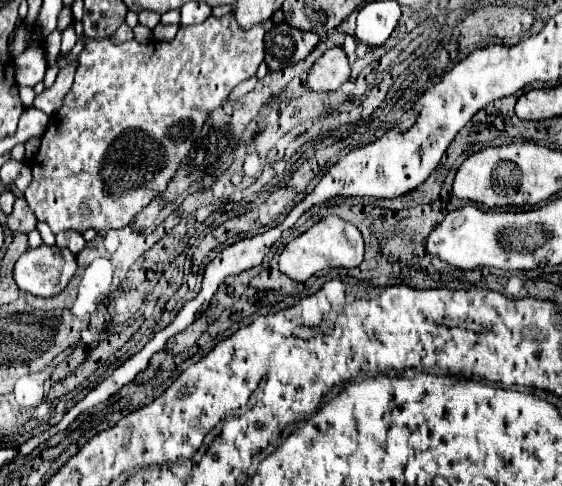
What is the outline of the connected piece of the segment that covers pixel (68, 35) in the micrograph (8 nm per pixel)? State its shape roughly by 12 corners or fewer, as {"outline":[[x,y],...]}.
{"outline":[[74,24],[62,32],[60,54],[68,54],[74,48],[78,36]]}

